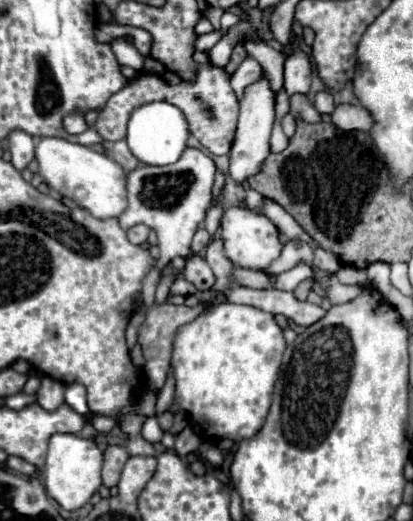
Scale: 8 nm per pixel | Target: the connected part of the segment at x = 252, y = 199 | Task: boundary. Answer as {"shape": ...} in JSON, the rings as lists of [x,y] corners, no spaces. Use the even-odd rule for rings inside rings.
{"shape":[[[246,189],[246,207],[250,207],[250,209],[256,211],[256,213],[264,213],[264,209],[262,209],[262,201],[264,201],[264,197],[258,195],[258,191],[254,191],[254,189]]]}

